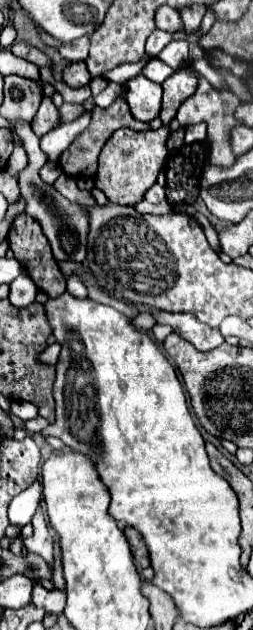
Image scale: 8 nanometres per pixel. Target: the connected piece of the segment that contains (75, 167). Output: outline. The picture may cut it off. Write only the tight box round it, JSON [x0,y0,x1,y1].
[60,97,150,179]

